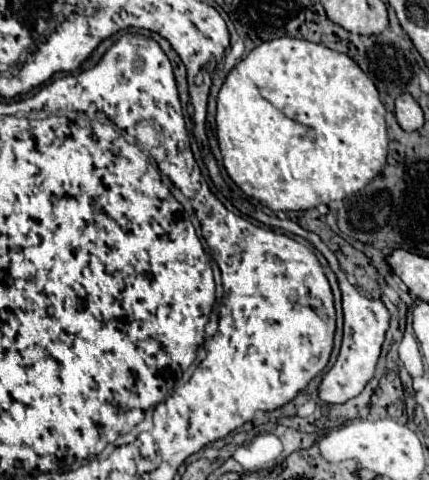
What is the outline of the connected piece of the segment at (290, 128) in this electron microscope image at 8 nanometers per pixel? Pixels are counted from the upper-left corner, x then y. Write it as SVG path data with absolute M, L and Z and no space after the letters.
M280 37L266 41L252 49L226 77L220 93L218 93L218 113L216 113L216 137L222 151L224 169L228 171L230 179L252 199L260 201L262 205L270 207L272 211L302 211L312 209L320 203L330 203L338 199L346 199L354 193L358 193L362 187L366 187L384 167L386 153L388 153L388 135L386 135L386 121L384 121L386 109L380 101L376 85L368 79L368 75L352 61L348 55L342 55L338 51L332 51L320 43L310 43L306 39L294 39L294 37Z

